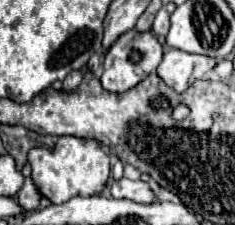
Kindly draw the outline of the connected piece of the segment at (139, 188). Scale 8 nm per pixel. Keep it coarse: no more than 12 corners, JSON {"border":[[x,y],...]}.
{"border":[[113,180],[111,196],[151,204],[155,194],[143,180]]}

